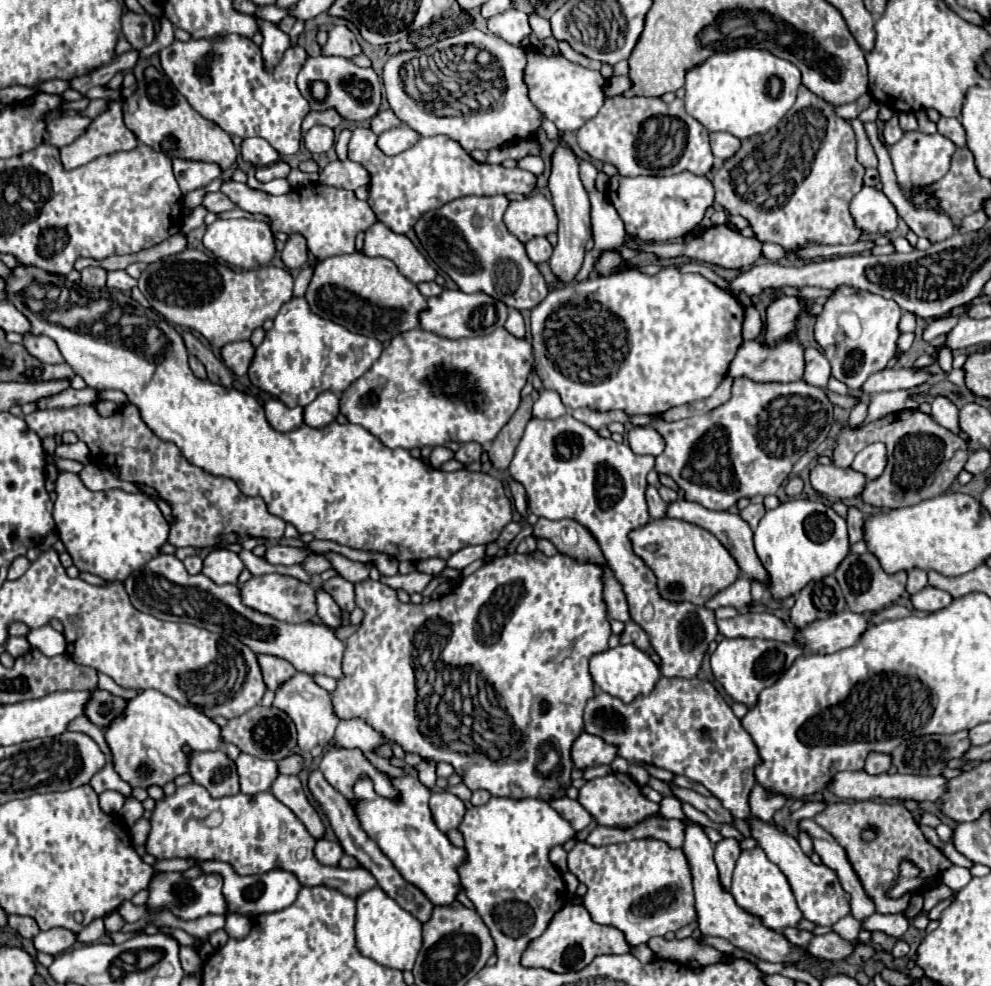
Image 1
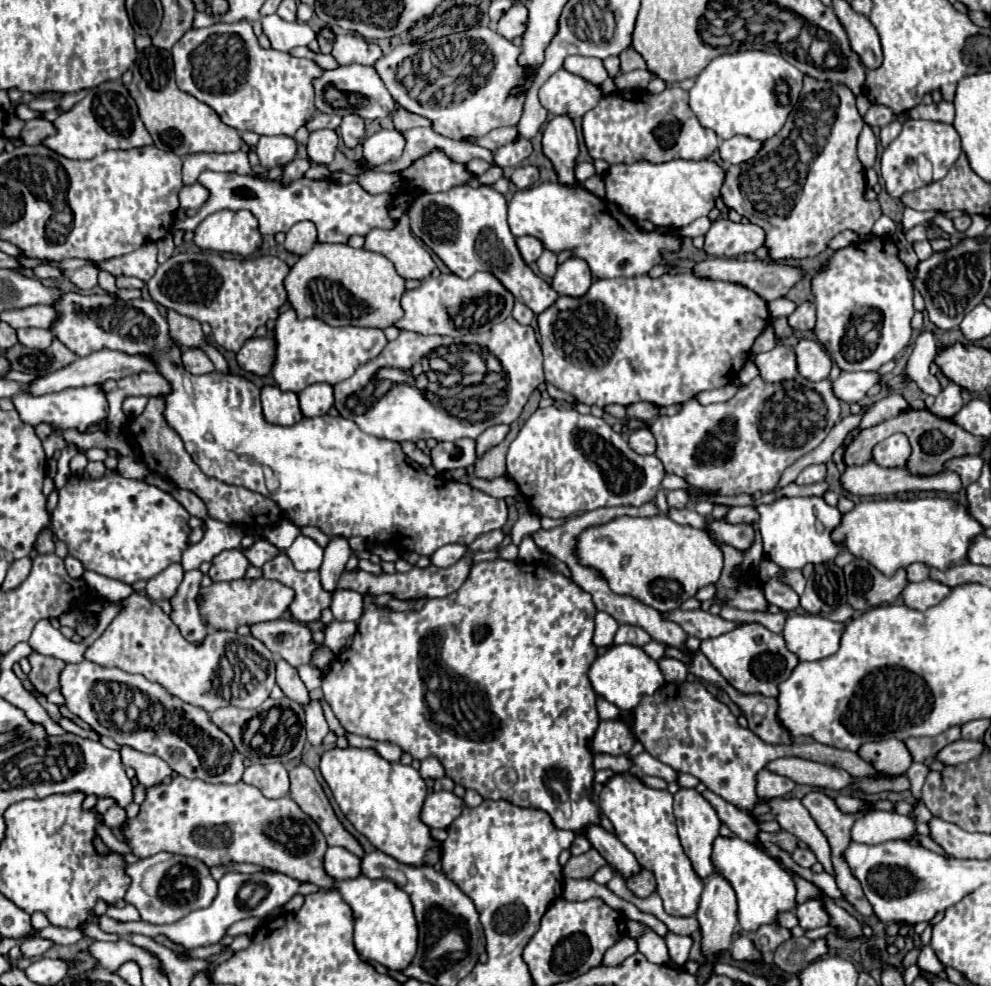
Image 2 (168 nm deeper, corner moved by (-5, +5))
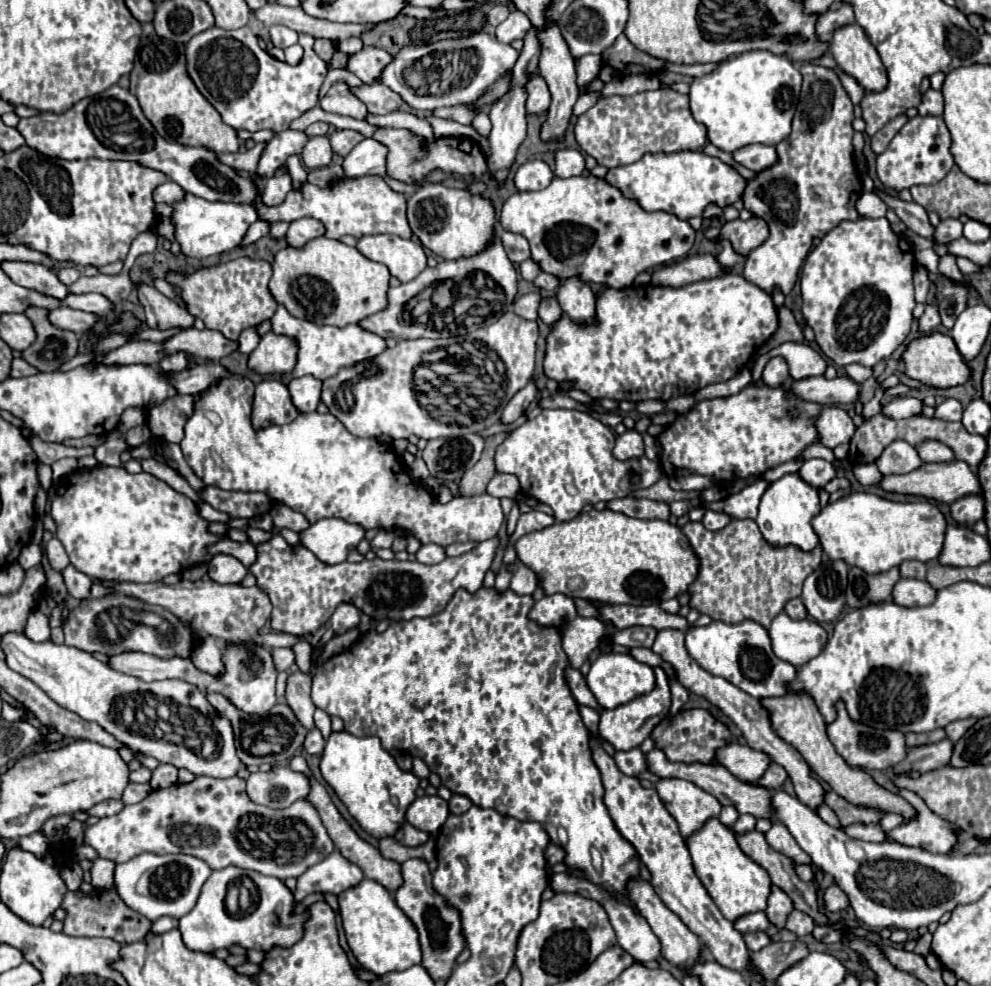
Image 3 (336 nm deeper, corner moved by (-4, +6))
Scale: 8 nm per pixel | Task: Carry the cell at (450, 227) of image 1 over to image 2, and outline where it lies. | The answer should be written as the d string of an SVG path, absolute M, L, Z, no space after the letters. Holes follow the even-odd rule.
M462 185L452 187L446 193L420 195L408 209L408 217L412 233L420 237L454 275L468 279L476 271L488 271L536 315L556 301L558 293L552 285L544 277L536 275L522 259L516 237L508 229L506 199L494 187Z

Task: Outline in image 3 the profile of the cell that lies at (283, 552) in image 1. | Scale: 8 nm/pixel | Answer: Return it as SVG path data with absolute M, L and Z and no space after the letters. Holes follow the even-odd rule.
M97 464L67 474L51 502L51 518L57 524L57 538L79 572L93 578L111 578L117 582L157 582L169 574L181 574L191 566L209 562L215 554L229 554L245 566L255 562L255 546L251 542L233 542L227 536L209 532L209 522L199 514L199 506L185 494L175 492L169 484L153 474L129 474L119 466Z

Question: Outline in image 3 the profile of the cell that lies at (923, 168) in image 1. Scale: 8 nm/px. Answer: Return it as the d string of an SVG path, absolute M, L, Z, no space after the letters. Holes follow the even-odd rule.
M915 116L895 134L887 150L877 156L879 180L893 192L899 192L915 184L935 184L941 178L945 178L955 164L949 146L951 146L951 136L943 118Z

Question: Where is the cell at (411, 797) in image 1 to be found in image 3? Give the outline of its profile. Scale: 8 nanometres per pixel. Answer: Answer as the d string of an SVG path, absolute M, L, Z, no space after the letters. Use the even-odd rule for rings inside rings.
M331 732L321 756L321 774L335 790L349 814L377 838L393 836L405 822L405 810L415 800L419 778L411 772L399 770L389 752L375 736L353 736L349 732Z

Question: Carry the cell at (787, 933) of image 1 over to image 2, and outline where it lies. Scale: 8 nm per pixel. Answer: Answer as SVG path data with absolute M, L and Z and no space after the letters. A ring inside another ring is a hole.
M770 923L770 925L760 927L752 941L754 941L754 947L766 955L766 953L776 951L776 947L782 945L784 941L788 941L790 937L792 937L790 929L784 929L778 923Z

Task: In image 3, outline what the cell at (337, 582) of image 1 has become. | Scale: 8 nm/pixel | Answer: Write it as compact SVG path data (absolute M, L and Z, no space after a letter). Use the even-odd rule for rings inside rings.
M343 604L343 606L337 606L335 614L331 616L331 626L335 630L335 634L345 634L353 628L359 626L359 610L355 610L355 606L351 604Z

